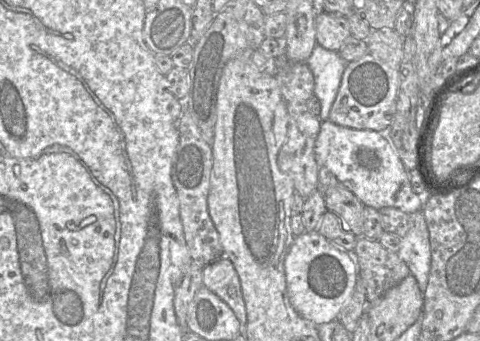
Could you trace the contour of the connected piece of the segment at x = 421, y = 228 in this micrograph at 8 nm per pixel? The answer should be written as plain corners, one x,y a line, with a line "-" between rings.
422,210
411,215
413,216
413,226
401,238
397,255
408,266
420,291
424,293
428,284
431,264
429,231

